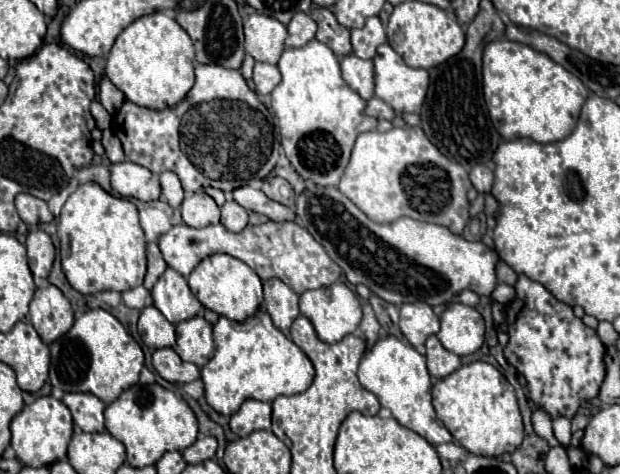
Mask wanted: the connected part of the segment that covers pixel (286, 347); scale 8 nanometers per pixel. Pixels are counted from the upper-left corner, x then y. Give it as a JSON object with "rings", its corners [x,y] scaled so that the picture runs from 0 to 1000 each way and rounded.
{"rings":[[[419,656],[400,681],[387,686],[368,677],[365,669],[355,669],[355,677],[345,686],[345,728],[348,728],[345,753],[326,774],[326,804],[335,854],[358,876],[377,876],[397,842],[416,842],[435,850],[452,833],[490,829],[506,804],[506,774],[494,753],[494,745],[484,732],[477,732],[452,694],[442,690],[432,660]]]}

